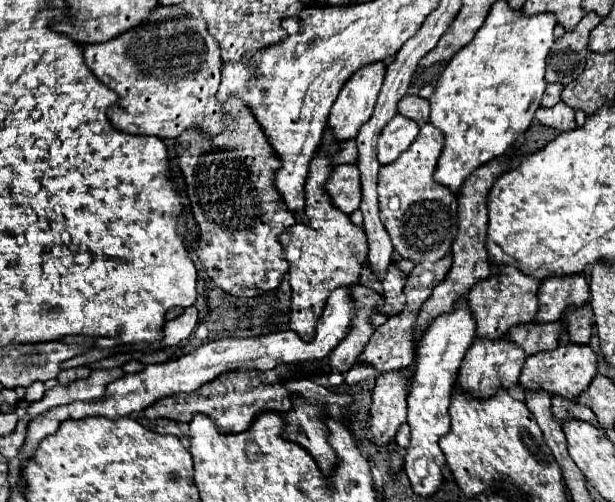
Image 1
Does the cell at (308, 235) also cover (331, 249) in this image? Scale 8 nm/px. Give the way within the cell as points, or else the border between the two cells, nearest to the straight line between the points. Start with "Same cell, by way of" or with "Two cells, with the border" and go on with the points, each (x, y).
Same cell, by way of (319, 242)

